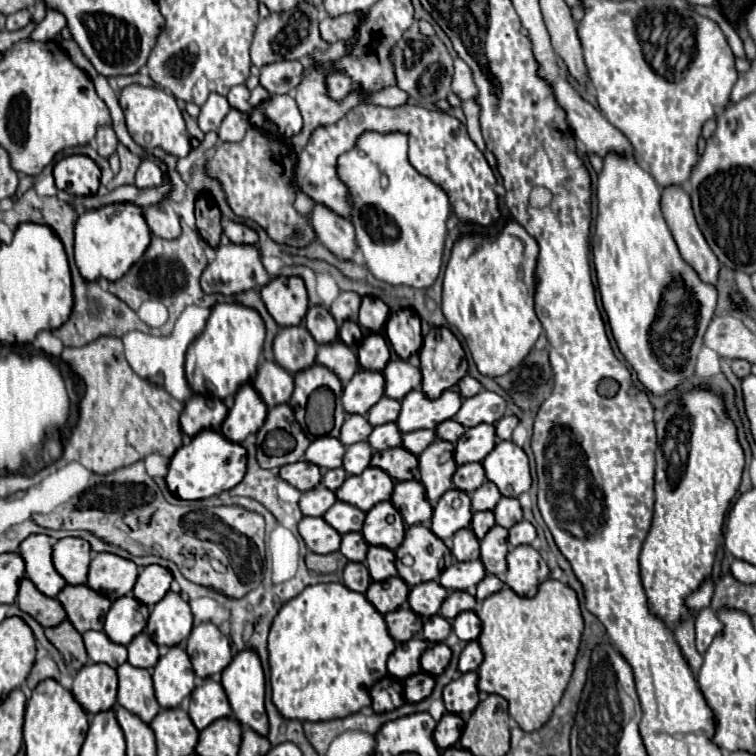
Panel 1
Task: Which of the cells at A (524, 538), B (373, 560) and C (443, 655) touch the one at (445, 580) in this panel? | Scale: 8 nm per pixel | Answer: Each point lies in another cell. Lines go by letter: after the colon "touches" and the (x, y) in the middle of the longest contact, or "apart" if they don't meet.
A: apart
B: apart
C: apart

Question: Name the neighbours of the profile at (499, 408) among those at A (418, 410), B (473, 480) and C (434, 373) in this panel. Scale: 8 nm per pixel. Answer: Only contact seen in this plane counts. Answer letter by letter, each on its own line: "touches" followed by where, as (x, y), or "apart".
A: touches (459, 408)
B: apart
C: apart

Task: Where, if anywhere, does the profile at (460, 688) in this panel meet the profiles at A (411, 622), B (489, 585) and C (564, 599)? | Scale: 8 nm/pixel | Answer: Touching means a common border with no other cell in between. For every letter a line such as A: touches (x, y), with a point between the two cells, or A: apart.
A: apart
B: apart
C: touches (477, 683)

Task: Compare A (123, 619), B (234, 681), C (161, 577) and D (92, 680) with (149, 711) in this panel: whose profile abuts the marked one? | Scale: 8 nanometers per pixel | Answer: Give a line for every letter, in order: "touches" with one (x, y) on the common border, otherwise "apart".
A: apart
B: apart
C: apart
D: touches (117, 686)

